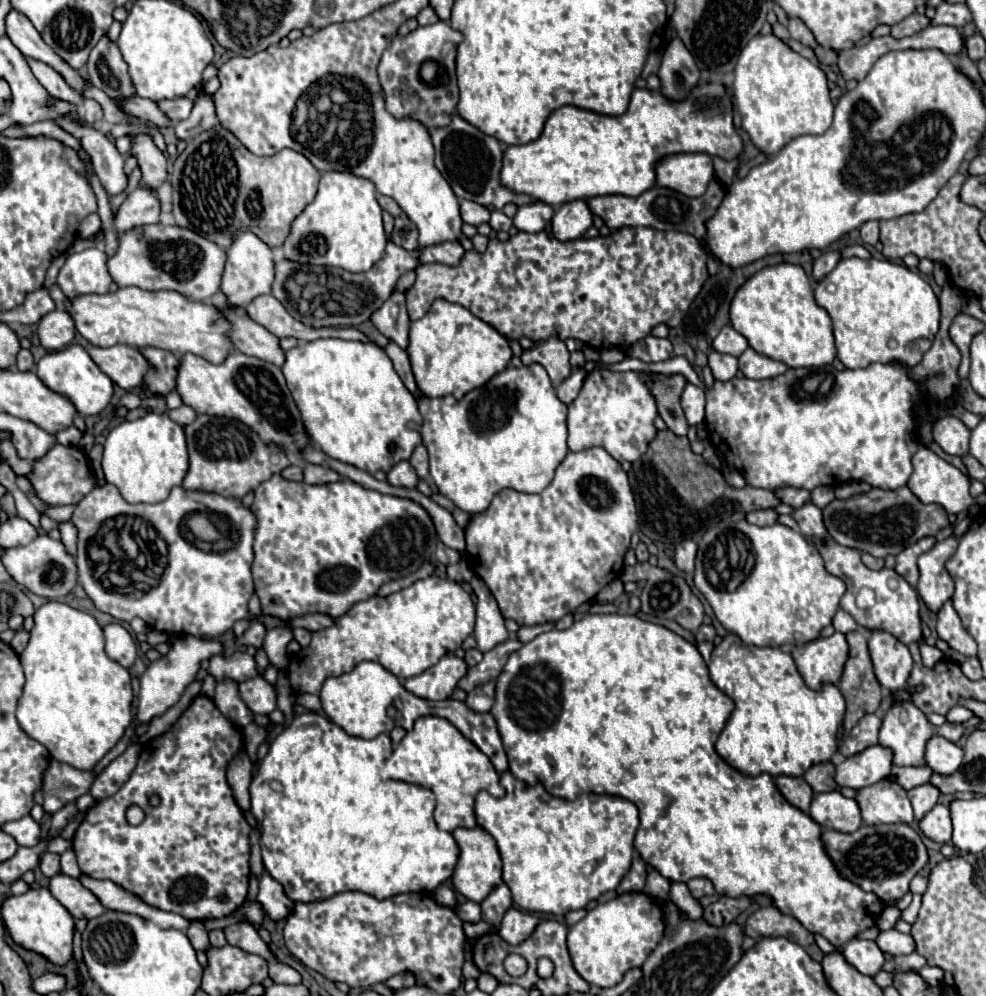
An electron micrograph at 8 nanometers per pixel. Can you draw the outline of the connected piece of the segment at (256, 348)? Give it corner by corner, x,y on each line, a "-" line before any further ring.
230,309
222,313
232,323
228,337
232,339
236,351
258,359
268,359
268,363
276,363
276,367
282,367
284,351
280,349
280,339
276,335
254,323
244,309

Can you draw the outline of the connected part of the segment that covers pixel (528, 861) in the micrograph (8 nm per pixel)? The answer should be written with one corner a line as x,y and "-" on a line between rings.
510,771
500,777
506,795
500,799
488,793
476,795
476,823
492,835
498,853
502,857
504,869
502,879
512,891
512,901
526,911
566,915
574,909
584,909
588,901
598,899
602,893
612,891
620,885
622,877
628,873
634,853
634,833
638,829
638,809
632,801
614,795
588,793
574,801
552,797
542,785
528,785
516,779

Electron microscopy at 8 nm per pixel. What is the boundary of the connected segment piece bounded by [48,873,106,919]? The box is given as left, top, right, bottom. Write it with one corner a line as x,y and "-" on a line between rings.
56,873
54,877
50,877
48,889
76,919
94,919
106,911
104,905
78,879
72,879
64,873

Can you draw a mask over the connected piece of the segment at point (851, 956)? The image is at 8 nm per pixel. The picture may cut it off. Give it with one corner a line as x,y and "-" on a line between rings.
852,939
842,947
842,955
850,965
854,965
860,973
874,977
884,965
884,953
874,941

